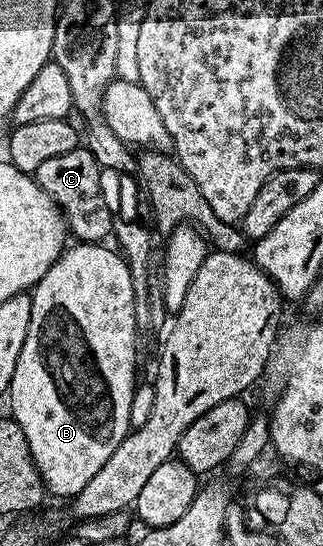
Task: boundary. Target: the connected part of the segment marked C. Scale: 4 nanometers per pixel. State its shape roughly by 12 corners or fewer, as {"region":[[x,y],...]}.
{"region":[[85,147],[46,159],[35,180],[78,242],[101,243],[115,213]]}

